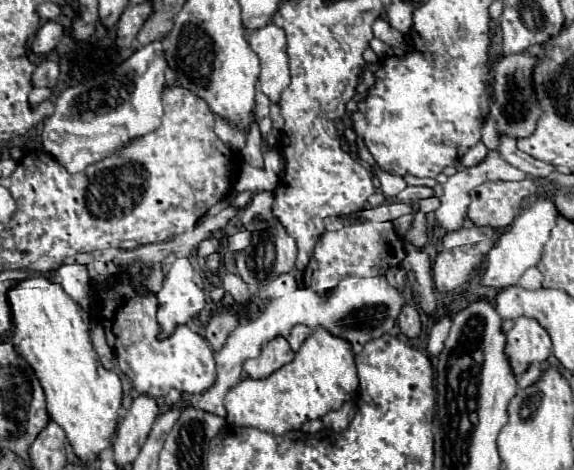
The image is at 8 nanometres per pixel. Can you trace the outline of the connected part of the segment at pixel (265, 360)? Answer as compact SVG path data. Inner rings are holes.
M277 337L277 339L271 339L263 347L263 351L261 351L261 355L257 359L245 361L243 363L243 369L247 371L247 375L251 379L265 379L271 373L275 373L277 369L281 369L283 365L287 365L293 357L295 355L293 355L287 339Z

